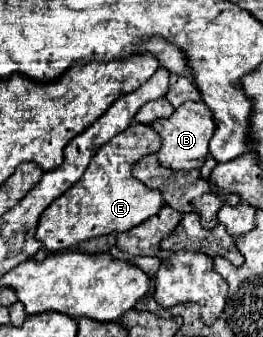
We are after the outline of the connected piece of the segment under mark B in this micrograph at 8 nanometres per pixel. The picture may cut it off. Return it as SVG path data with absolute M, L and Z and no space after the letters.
M185 102L181 104L169 118L161 118L155 124L151 124L155 132L161 134L163 146L157 152L161 164L171 170L193 170L201 168L205 162L205 156L209 154L209 140L215 132L215 120L209 108L203 102Z

